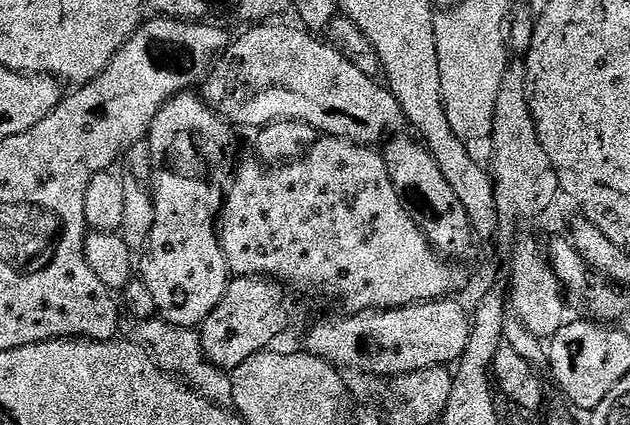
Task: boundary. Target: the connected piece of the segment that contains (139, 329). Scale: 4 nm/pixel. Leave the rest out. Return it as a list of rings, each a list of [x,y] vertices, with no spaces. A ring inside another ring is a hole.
[[[155,317],[139,322],[134,328],[133,338],[141,344],[155,359],[156,365],[165,372],[181,375],[181,378],[197,393],[210,402],[224,408],[233,406],[233,383],[231,376],[205,359],[202,351],[200,334],[196,329],[188,329],[171,325],[163,318]]]

